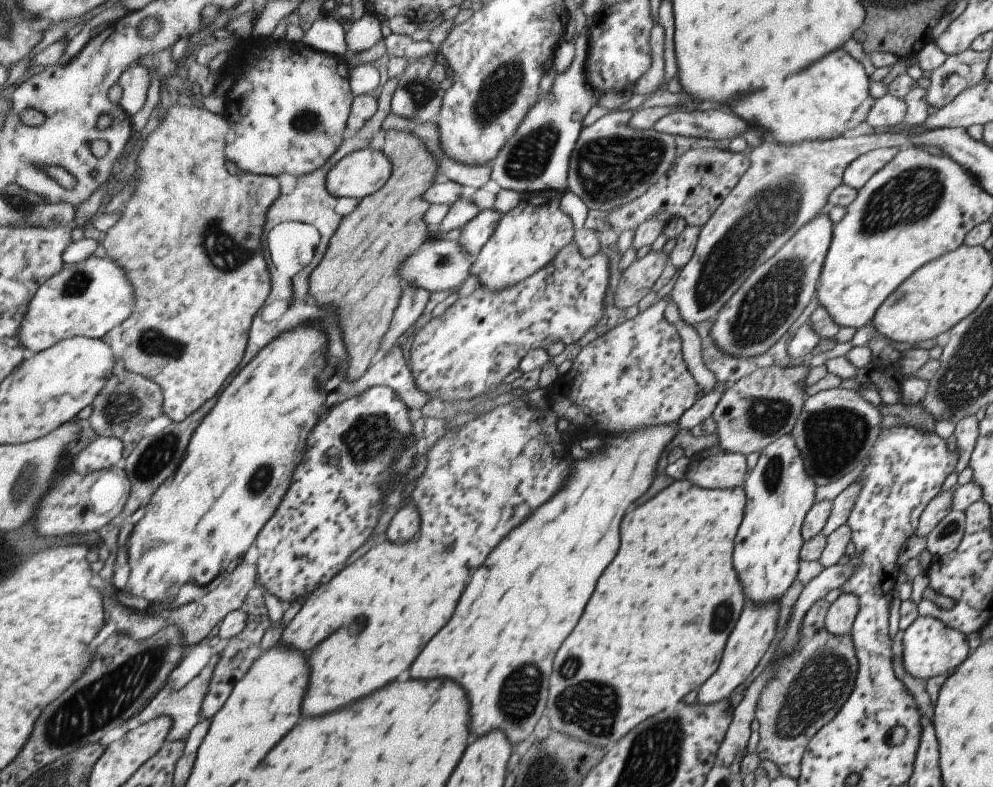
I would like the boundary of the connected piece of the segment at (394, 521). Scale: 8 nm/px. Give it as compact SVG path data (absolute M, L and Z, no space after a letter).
M408 499L391 518L386 530L387 540L398 543L410 542L414 536L418 537L421 524L418 508Z

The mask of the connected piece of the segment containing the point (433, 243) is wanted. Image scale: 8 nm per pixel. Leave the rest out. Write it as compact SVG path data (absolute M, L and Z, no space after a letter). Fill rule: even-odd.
M430 238L416 252L412 252L398 268L398 276L402 278L403 288L424 288L428 292L443 292L457 288L470 276L470 268L476 262L476 257L470 256L460 240L435 240Z

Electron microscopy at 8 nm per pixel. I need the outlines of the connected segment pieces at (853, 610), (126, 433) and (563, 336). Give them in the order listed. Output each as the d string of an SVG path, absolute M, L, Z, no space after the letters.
M841 592L840 596L830 603L825 616L826 630L832 636L850 635L858 614L859 600L852 592Z
M117 358L110 378L106 380L104 388L91 405L94 408L89 417L92 430L97 436L116 437L121 440L124 444L125 459L136 448L138 440L142 438L142 430L149 420L154 420L164 412L164 396L162 388L156 382L126 370L124 362Z
M575 242L564 246L558 256L526 280L504 290L477 288L471 295L458 298L443 314L431 318L415 335L410 350L409 366L418 390L442 402L470 400L494 392L503 379L518 369L522 358L533 347L547 349L554 342L574 344L586 336L604 316L604 296L610 286L610 258L599 250L585 258Z

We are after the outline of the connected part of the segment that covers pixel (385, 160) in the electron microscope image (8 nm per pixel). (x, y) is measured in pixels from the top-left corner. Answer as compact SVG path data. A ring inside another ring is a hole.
M368 147L339 160L326 176L326 188L336 199L350 197L360 200L380 190L390 174L390 158L384 152Z

